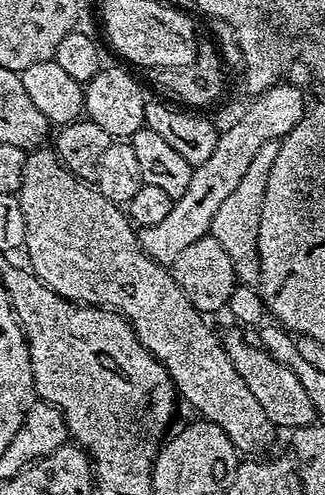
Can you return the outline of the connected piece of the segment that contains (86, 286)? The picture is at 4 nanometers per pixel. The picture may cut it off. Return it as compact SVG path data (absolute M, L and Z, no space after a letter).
M38 148L27 153L17 196L24 212L24 255L30 261L30 273L35 274L48 289L61 298L88 306L101 306L124 315L136 332L140 344L144 344L147 352L166 369L168 376L174 381L177 397L181 401L183 398L198 413L195 415L216 424L216 428L224 431L224 436L228 436L228 440L232 440L232 444L243 455L258 456L266 452L261 450L266 450L273 444L276 434L272 420L268 420L264 407L244 385L244 379L237 374L232 360L228 360L221 337L217 333L214 335L214 330L206 323L209 321L202 311L191 304L188 296L184 296L173 273L146 255L139 231L132 225L125 209L103 196L97 186L64 169L58 161L57 153L50 148Z

